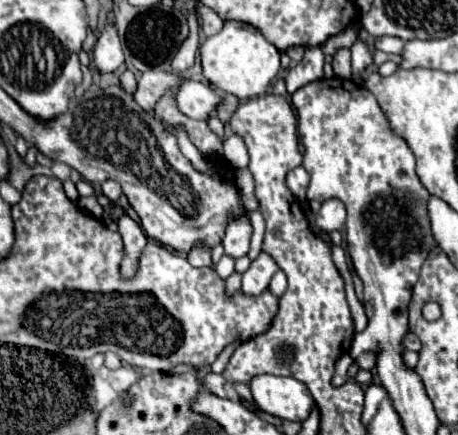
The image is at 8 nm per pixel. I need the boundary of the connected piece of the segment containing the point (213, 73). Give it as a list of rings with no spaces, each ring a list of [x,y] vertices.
[[[227,21],[219,35],[205,39],[199,53],[203,63],[203,75],[207,77],[207,81],[217,89],[231,93],[239,99],[263,95],[279,73],[281,55],[277,47],[273,47],[255,27],[239,21]]]

